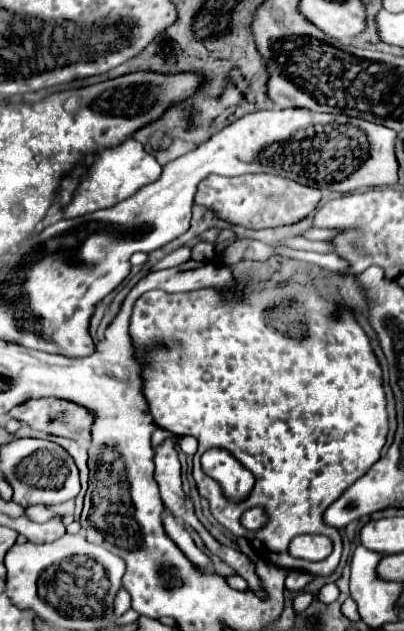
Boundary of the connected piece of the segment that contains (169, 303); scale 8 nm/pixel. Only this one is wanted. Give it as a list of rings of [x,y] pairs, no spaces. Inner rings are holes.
[[[239,280],[239,288],[243,290],[241,300],[237,304],[225,304],[221,300],[221,294],[213,288],[205,288],[205,290],[195,290],[195,292],[185,292],[185,294],[167,294],[163,290],[151,290],[147,294],[143,294],[135,308],[133,308],[133,316],[131,316],[131,338],[135,342],[135,346],[139,348],[139,354],[143,356],[145,362],[145,370],[143,370],[143,378],[145,378],[145,396],[149,402],[149,410],[153,414],[153,420],[159,428],[173,432],[175,436],[195,436],[198,440],[198,449],[193,457],[192,475],[197,482],[197,490],[199,494],[209,502],[211,514],[215,516],[215,520],[219,524],[223,524],[231,534],[235,536],[245,536],[249,538],[249,542],[255,546],[255,552],[261,560],[273,562],[281,568],[287,570],[307,570],[311,574],[321,574],[321,576],[329,576],[341,558],[341,550],[343,550],[343,542],[339,536],[337,528],[325,526],[323,524],[323,512],[327,510],[329,504],[333,504],[357,478],[361,478],[381,456],[381,448],[385,444],[385,436],[387,436],[387,410],[385,410],[385,394],[383,394],[383,376],[381,376],[381,366],[369,346],[369,338],[365,336],[363,328],[353,320],[351,314],[341,312],[341,308],[325,302],[319,298],[319,294],[311,288],[311,286],[273,286],[273,284],[261,284],[261,286],[251,286],[245,284],[243,280]],[[207,448],[225,448],[229,450],[247,470],[253,472],[255,476],[255,488],[251,492],[251,496],[241,502],[241,504],[231,504],[223,498],[221,488],[215,480],[211,480],[199,464],[199,456],[207,450]],[[255,506],[261,506],[267,512],[267,524],[259,530],[247,530],[239,520],[243,516],[245,510],[251,510]],[[301,534],[323,534],[327,538],[331,538],[335,552],[329,554],[329,558],[321,560],[321,562],[307,562],[307,560],[299,560],[299,558],[291,558],[287,548],[289,542],[295,536]]]

